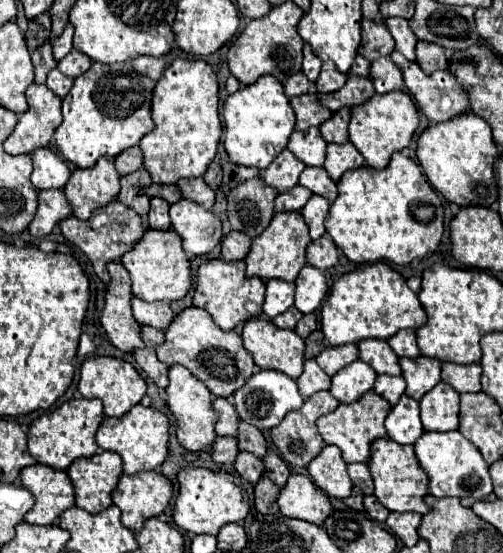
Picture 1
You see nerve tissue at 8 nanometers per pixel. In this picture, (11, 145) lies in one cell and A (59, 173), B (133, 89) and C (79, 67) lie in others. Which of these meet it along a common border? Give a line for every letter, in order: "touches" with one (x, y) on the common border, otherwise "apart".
A: touches (40, 147)
B: touches (60, 123)
C: apart

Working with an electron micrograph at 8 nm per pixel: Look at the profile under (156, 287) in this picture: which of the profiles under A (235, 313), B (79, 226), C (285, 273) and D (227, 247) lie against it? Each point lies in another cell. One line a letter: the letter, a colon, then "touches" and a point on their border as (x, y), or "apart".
A: touches (192, 278)
B: touches (131, 246)
C: apart
D: apart

